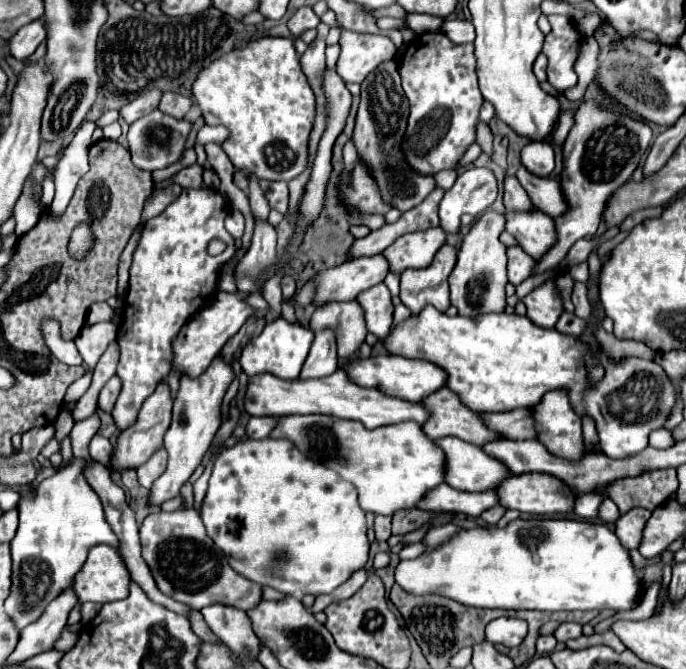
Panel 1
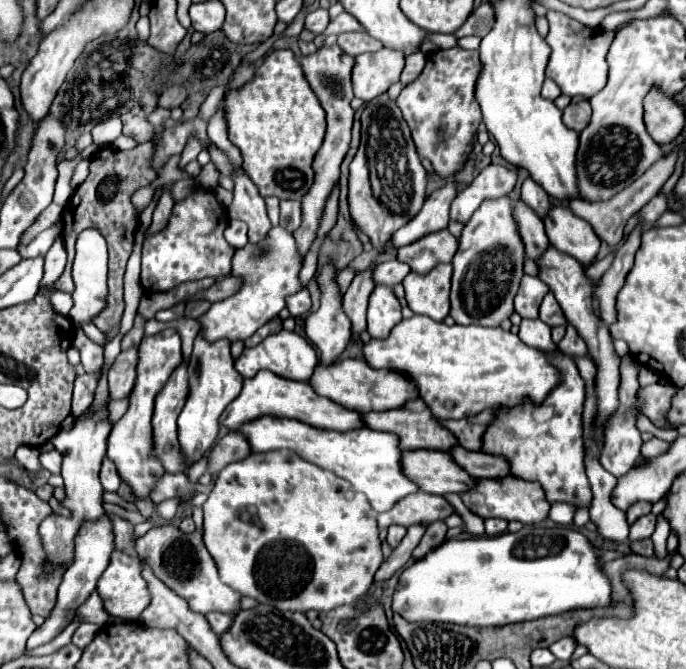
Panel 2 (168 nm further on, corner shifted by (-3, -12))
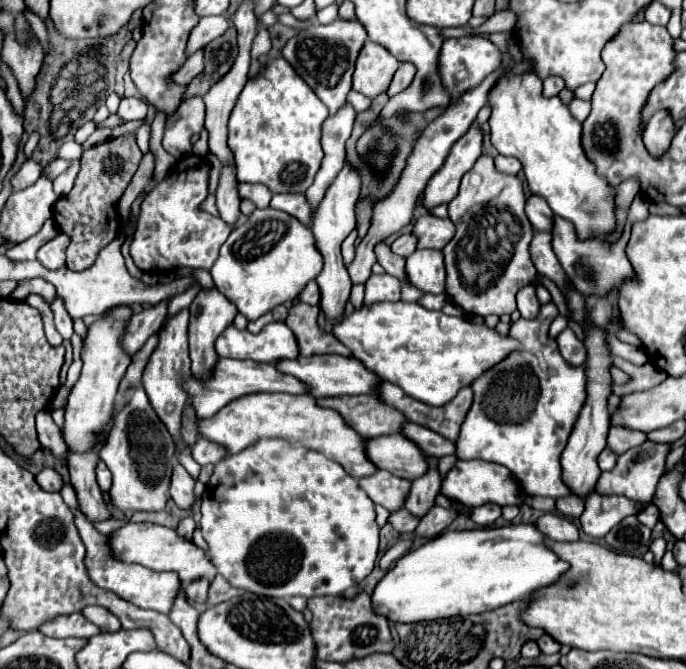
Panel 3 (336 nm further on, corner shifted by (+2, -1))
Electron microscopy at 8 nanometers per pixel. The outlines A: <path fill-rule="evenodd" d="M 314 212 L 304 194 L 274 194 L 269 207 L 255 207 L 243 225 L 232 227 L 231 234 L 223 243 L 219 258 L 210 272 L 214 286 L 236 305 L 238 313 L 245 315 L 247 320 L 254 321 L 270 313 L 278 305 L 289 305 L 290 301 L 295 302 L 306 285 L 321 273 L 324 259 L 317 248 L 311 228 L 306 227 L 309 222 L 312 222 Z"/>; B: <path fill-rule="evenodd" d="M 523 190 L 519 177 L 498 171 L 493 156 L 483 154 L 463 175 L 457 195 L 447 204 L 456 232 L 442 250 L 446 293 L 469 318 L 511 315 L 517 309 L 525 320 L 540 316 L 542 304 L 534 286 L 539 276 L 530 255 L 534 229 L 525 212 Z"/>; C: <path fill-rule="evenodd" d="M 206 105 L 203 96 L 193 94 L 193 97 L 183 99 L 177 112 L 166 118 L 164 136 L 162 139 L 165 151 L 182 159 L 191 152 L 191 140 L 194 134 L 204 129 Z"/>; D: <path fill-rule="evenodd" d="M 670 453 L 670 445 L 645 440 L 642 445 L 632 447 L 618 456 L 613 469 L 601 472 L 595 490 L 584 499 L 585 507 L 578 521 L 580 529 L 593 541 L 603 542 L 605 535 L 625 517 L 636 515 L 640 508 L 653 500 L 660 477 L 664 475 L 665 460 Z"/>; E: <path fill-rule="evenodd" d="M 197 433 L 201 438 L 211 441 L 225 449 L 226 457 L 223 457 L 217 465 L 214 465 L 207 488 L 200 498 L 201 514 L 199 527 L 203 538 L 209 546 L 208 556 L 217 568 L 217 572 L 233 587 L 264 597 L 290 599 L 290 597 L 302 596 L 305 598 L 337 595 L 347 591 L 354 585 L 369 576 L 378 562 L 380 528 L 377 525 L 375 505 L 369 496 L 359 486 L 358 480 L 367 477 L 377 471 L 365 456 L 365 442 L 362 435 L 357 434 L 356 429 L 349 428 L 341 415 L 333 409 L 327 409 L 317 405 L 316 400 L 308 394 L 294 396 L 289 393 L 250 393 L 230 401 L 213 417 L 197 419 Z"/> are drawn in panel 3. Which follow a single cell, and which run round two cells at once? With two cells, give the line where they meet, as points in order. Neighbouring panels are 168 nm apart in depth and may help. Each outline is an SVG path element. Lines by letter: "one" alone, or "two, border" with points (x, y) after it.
A: two, border (270, 206), (288, 212), (305, 226)
B: two, border (533, 284), (528, 282), (516, 293), (515, 304), (518, 308)
C: one
D: two, border (593, 490), (600, 495), (624, 495), (641, 506)
E: two, border (226, 454), (238, 452), (261, 438), (282, 439), (292, 446), (321, 452), (357, 480)

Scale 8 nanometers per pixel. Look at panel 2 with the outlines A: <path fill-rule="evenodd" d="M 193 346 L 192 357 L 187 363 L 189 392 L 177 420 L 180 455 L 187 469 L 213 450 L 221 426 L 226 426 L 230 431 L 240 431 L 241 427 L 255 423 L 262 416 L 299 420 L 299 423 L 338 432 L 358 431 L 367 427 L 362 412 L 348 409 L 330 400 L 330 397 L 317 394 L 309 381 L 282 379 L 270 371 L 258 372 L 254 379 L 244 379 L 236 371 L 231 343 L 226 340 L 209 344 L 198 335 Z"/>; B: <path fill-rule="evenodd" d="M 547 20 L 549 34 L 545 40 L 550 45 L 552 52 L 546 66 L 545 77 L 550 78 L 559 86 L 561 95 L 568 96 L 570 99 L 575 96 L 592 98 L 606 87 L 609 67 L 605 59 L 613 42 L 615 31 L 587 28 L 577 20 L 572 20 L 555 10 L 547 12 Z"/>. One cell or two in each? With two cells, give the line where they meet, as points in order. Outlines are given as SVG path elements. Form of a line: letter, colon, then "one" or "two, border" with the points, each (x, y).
A: two, border (245, 379), (238, 395), (219, 416), (219, 423), (221, 425)
B: one

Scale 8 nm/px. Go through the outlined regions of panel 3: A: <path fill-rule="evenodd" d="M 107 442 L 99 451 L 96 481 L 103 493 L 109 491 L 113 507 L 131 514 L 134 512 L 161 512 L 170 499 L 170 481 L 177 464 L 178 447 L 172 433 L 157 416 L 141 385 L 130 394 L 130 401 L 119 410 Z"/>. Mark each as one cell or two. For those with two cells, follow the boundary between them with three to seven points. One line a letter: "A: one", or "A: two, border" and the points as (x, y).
A: two, border (100, 459), (111, 474), (109, 490)

